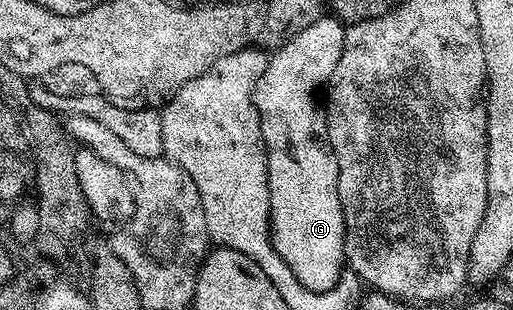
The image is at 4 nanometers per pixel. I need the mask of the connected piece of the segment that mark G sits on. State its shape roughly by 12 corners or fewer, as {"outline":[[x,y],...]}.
{"outline":[[347,26],[268,55],[253,103],[273,247],[317,294],[346,269],[339,168],[317,89]]}

